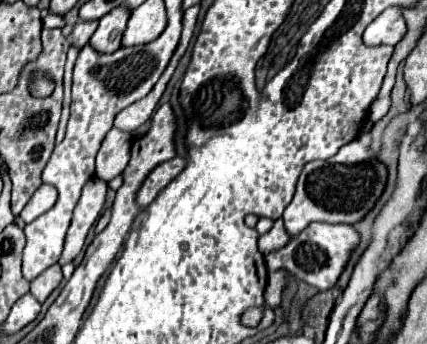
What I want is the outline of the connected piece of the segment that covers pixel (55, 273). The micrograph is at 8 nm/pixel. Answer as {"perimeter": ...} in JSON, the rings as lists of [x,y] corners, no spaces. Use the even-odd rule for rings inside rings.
{"perimeter":[[[56,263],[56,265],[48,267],[42,275],[38,275],[38,277],[32,281],[30,293],[34,291],[34,297],[36,297],[40,303],[44,303],[46,297],[60,285],[60,281],[62,281],[62,271],[60,271],[60,265]]]}

